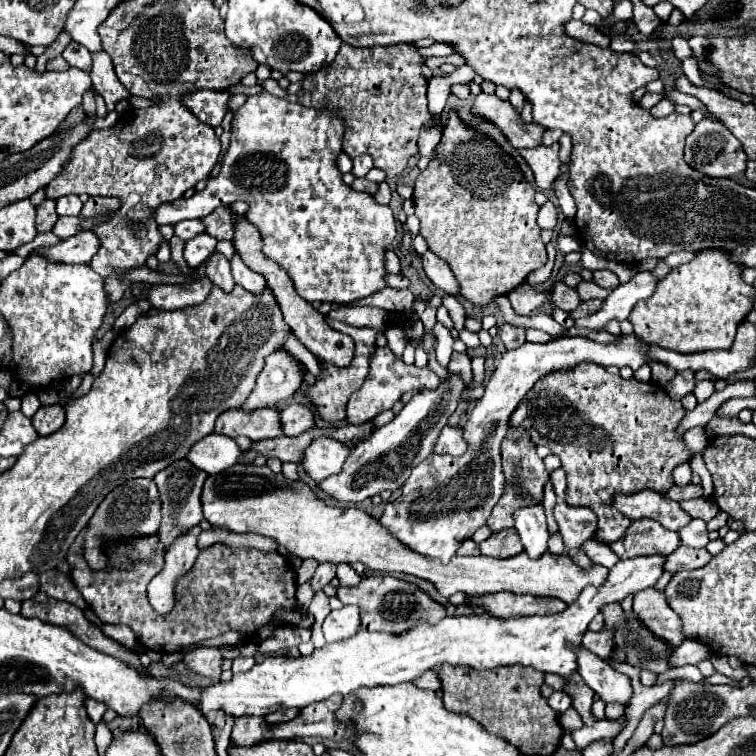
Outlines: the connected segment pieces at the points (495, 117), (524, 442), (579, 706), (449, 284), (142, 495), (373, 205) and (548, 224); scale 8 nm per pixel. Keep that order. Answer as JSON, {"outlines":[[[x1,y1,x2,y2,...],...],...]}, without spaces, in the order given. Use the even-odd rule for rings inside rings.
{"outlines":[[[480,93,474,101,472,111,498,125,516,149,542,145,542,135,546,129,542,129,542,125,524,123,512,103,498,99,494,93]],[[522,427,508,429,508,433,502,441,502,467,504,467,504,475,506,475,506,491,504,491,502,499,496,503,496,507,492,509,492,515,488,517,488,527,494,533,514,525,512,513,516,509,526,507,526,505,534,505,534,503,542,503,542,489,550,477,542,459,536,455,536,447,530,441,530,433,526,433,526,429,522,429]],[[580,675,570,677,570,679,566,679,566,681,568,681,568,685,564,687,564,691,574,699,572,707,580,713,580,717,582,717,584,725,586,725,586,727,596,725,596,721,598,721,598,719,592,715,594,691,592,691,584,681,582,681,582,677,580,677]],[[426,251,422,256,422,263,425,274,435,286,448,294,459,294,459,285,456,277,452,275,450,267,440,257,436,257,432,251]],[[130,479,124,485,112,489,96,509,94,517,90,519,90,533,86,535,86,547,84,547,86,561,90,561,92,569,102,569,106,565,106,557,100,555,102,539,154,535,158,531,160,517,162,517,162,503,154,479]],[[270,93,250,95,248,101,234,113,232,119,232,139,224,153,220,173,208,177,206,187,196,191,192,197,180,197,178,201,158,205,152,217,158,225,174,225,184,219,200,219,212,213,220,205,230,205,232,201,248,203,248,221,258,227,262,235,262,253,274,263,286,269,294,283,296,293,308,301,334,301,352,303,378,293,388,287,386,281,386,251,396,239,396,219,388,205,380,205,372,195,354,191,342,181,342,173,336,159,342,151,346,123,336,109,316,109,290,103,286,99,274,97]],[[546,201,542,207,540,207,540,213,538,213,538,227,540,229,556,229,556,223,558,223,558,207,552,203,552,201]]]}

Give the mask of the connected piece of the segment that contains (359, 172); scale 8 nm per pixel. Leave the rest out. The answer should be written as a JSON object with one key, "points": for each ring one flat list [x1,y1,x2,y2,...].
{"points":[[364,153,362,157,356,157,356,159,354,159,352,173,354,173,356,177,364,177,370,169,372,169,372,157,370,157,368,153]]}

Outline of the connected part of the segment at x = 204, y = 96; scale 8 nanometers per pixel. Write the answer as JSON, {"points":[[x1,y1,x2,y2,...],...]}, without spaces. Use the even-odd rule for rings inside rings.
{"points":[[194,91,182,97,184,105,204,123,218,127,224,119,224,115,228,113,228,99,230,93,228,91]]}

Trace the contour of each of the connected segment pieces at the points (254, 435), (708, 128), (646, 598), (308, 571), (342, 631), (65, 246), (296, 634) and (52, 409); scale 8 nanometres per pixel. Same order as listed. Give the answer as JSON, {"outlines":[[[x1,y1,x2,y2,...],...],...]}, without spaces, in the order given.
{"outlines":[[[264,407,252,413,244,413,242,409,228,409,226,413,222,413,222,417,218,417,216,433,228,435,228,437,246,435,252,441,280,437,284,435,282,423,280,423,278,411,272,411,272,409,274,407]],[[704,117,694,127,694,131,686,137,684,161,692,169,696,169,696,171,700,171,708,177,728,177,728,179,732,179,732,177,736,177,738,173,742,173,746,169,748,159,746,159,746,153,742,149,742,143,738,139,734,139,734,135,730,135,730,131,722,123]],[[650,587,650,589,638,591,634,595,632,609,638,615,638,619,664,641,672,643,674,647,678,647,684,641,684,635,680,631,680,619,670,609,660,589]],[[300,563,300,567,294,567,294,573,296,573,296,583,302,585,306,581,310,581,310,577,314,575,318,563]],[[346,605,340,611,330,611,330,615,322,623,322,631,328,643,334,641,334,637,330,639,330,635,336,635,336,641,340,641,352,637,358,629,360,629,360,617,358,607,354,605]],[[80,231,54,247,42,247,38,253,46,253,50,261,64,261,64,263,90,263,94,253,98,251,98,235,92,231]],[[280,625,274,629,274,633,260,643,262,653,274,653,280,649,294,647,298,643,306,643,311,640,311,630,294,625]],[[42,405,36,411,36,415,32,417,32,423,34,423,38,435,50,435,62,427,64,407,62,405]]]}

